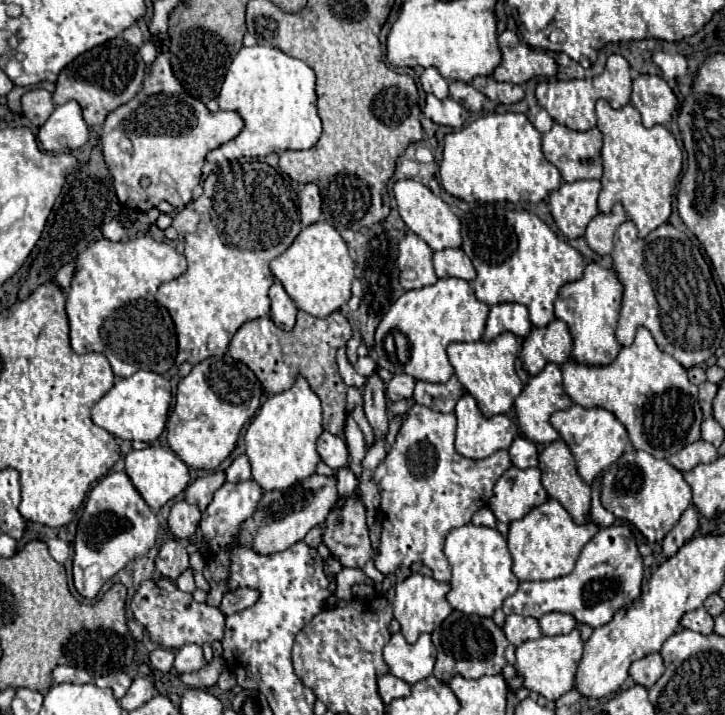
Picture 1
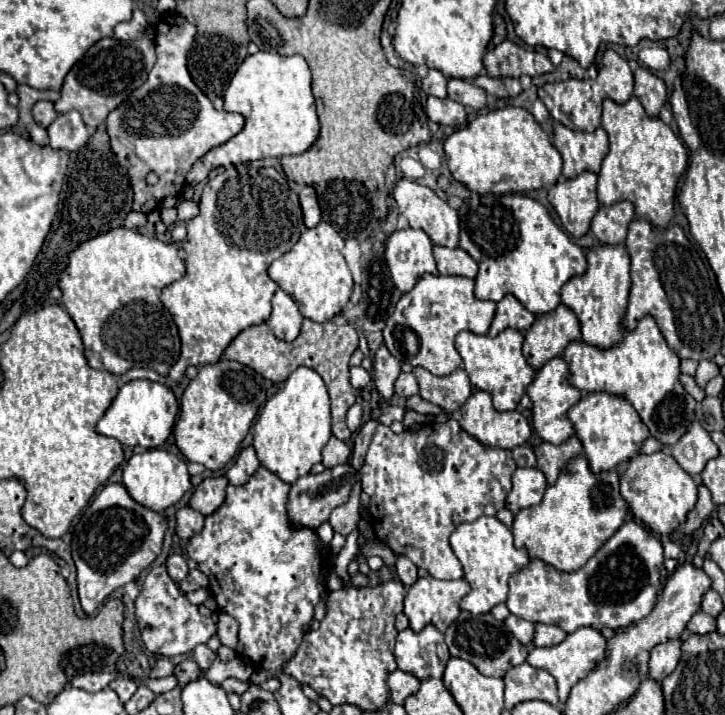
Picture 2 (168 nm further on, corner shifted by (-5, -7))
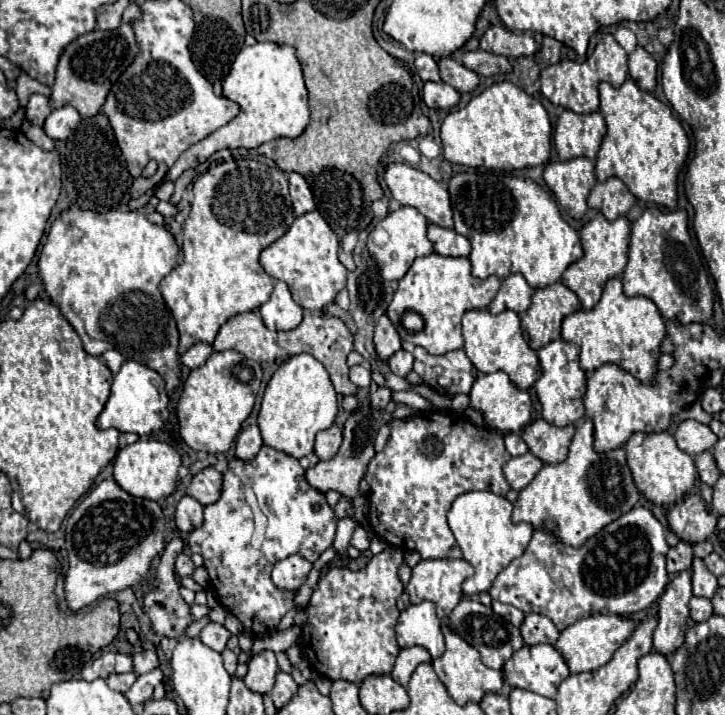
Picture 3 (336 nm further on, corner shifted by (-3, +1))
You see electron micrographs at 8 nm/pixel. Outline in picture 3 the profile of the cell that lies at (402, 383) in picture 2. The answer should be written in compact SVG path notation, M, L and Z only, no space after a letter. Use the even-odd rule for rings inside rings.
M399 350L397 354L393 354L393 356L389 358L387 364L389 364L389 368L391 368L393 374L405 378L405 376L413 370L413 354L409 354L409 352L405 352L405 350Z

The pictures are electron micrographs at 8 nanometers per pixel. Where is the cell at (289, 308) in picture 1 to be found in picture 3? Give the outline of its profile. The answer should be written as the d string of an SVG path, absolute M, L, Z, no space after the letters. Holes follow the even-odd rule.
M281 280L275 284L269 302L265 302L259 312L265 326L271 330L293 330L303 318L303 308L295 304L287 284Z

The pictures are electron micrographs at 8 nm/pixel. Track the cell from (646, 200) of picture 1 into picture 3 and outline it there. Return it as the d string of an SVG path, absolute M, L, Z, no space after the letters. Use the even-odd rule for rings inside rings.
M627 78L621 88L601 82L599 94L599 110L607 122L607 134L595 162L597 180L605 182L617 176L635 198L673 210L677 206L677 174L689 154L689 138L681 122L673 118L669 106L649 92L641 92L631 78Z

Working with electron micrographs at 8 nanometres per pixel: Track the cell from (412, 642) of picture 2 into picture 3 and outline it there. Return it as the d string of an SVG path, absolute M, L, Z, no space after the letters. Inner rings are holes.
M421 602L403 610L395 628L395 638L401 648L423 646L433 660L445 652L441 620L435 616L435 606L431 602Z

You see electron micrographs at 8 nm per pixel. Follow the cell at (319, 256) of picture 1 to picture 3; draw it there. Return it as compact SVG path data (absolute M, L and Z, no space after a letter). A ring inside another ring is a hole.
M313 210L299 216L277 242L261 252L261 266L269 276L283 280L289 286L293 300L301 308L319 312L335 302L335 296L345 288L347 282L347 268L339 262L337 254L339 238L329 228L325 218Z

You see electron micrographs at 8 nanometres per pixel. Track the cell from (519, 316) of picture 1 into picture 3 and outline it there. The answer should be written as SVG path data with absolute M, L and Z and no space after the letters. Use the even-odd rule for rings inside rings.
M511 274L509 278L501 280L501 288L495 300L489 304L489 312L501 314L505 310L513 310L521 314L529 308L531 296L533 296L533 288L527 284L527 280L521 274Z

